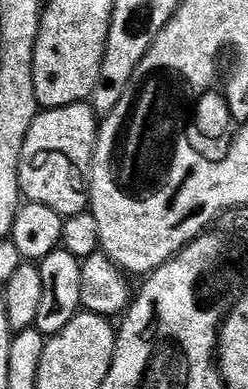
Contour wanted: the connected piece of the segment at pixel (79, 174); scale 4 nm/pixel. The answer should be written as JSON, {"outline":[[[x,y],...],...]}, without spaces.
{"outline":[[[92,104],[68,105],[38,112],[21,152],[21,191],[30,202],[53,208],[62,218],[84,213],[89,209],[89,178],[93,175],[93,151],[97,147],[99,114]]]}

